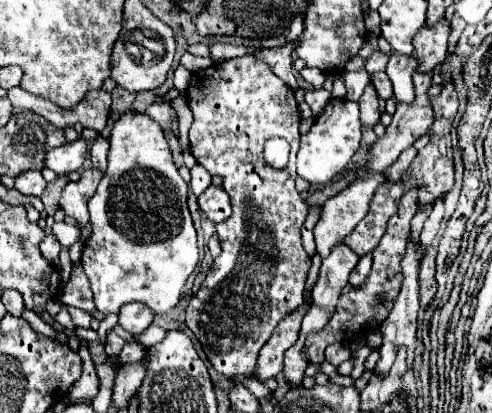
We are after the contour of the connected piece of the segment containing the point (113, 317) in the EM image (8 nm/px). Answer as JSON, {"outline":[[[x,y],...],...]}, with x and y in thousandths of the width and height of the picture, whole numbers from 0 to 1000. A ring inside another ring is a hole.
{"outline":[[[232,758],[217,763],[211,775],[203,780],[203,789],[197,804],[201,809],[205,831],[213,831],[217,804],[226,799],[236,785],[240,785],[240,763]]]}

